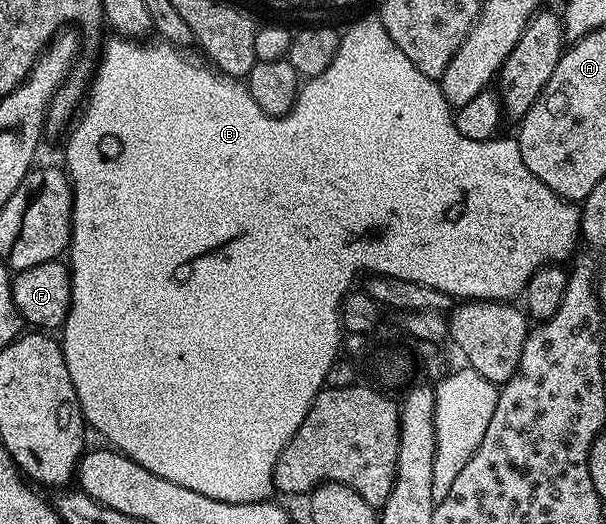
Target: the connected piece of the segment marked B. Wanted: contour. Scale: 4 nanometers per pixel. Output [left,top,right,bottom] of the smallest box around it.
[59,16,581,504]

